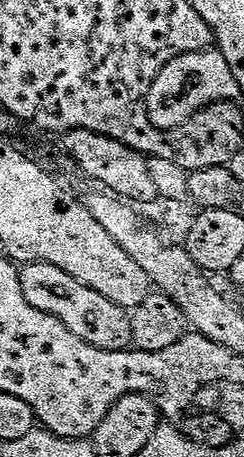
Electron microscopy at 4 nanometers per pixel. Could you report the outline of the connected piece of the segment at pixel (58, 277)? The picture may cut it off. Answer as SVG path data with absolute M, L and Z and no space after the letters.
M26 261L26 264L21 264L18 280L24 297L31 305L56 317L72 334L80 337L88 345L105 351L125 351L133 344L134 334L127 308L96 293L96 289L72 278L59 267L54 267L51 263Z

